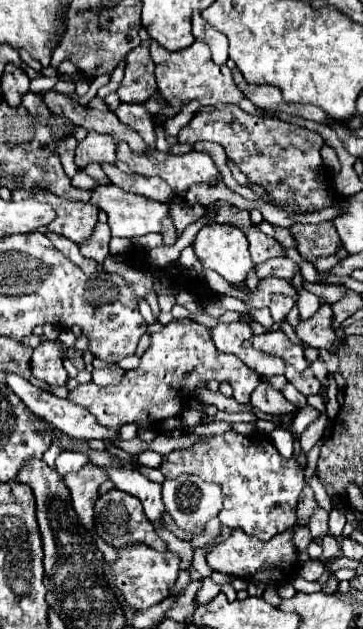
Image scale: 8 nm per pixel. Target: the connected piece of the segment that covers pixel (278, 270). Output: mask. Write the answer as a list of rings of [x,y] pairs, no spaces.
[[[271,258],[265,264],[261,264],[261,280],[269,278],[269,276],[291,280],[297,270],[299,270],[299,266],[289,258]]]

